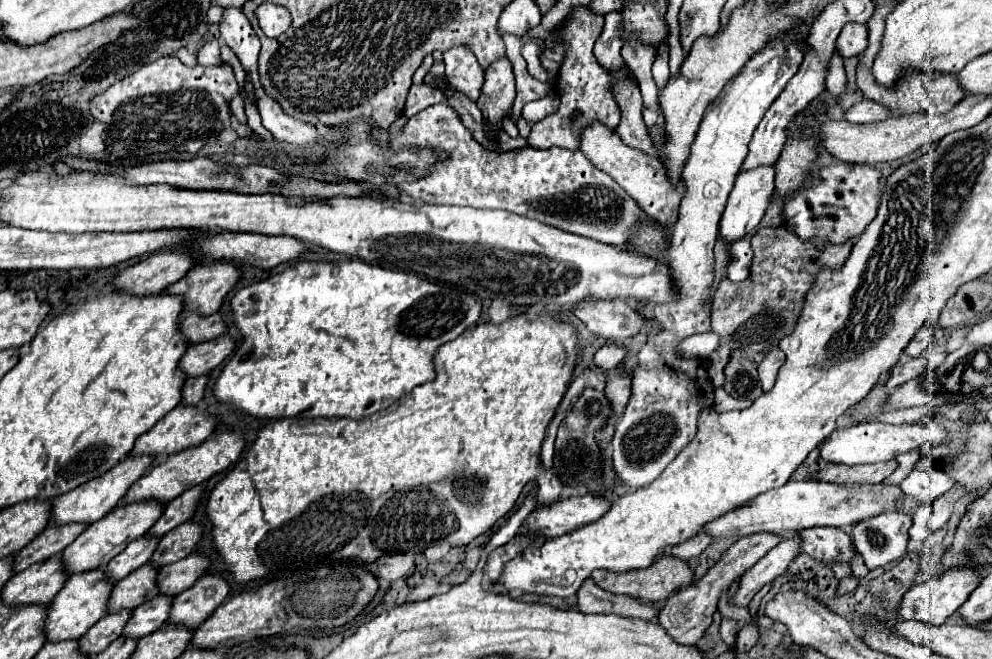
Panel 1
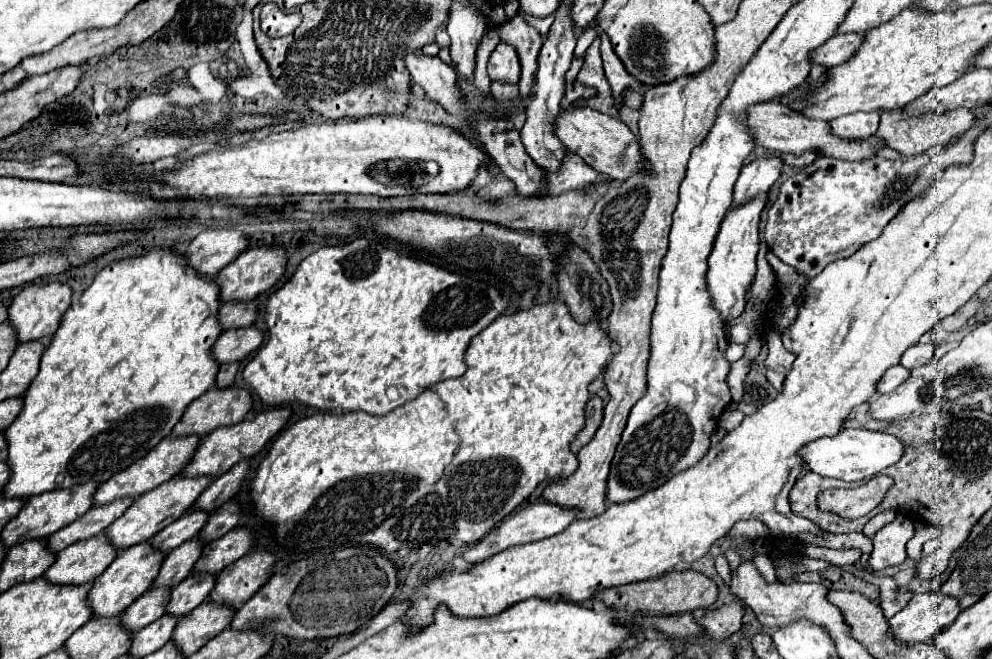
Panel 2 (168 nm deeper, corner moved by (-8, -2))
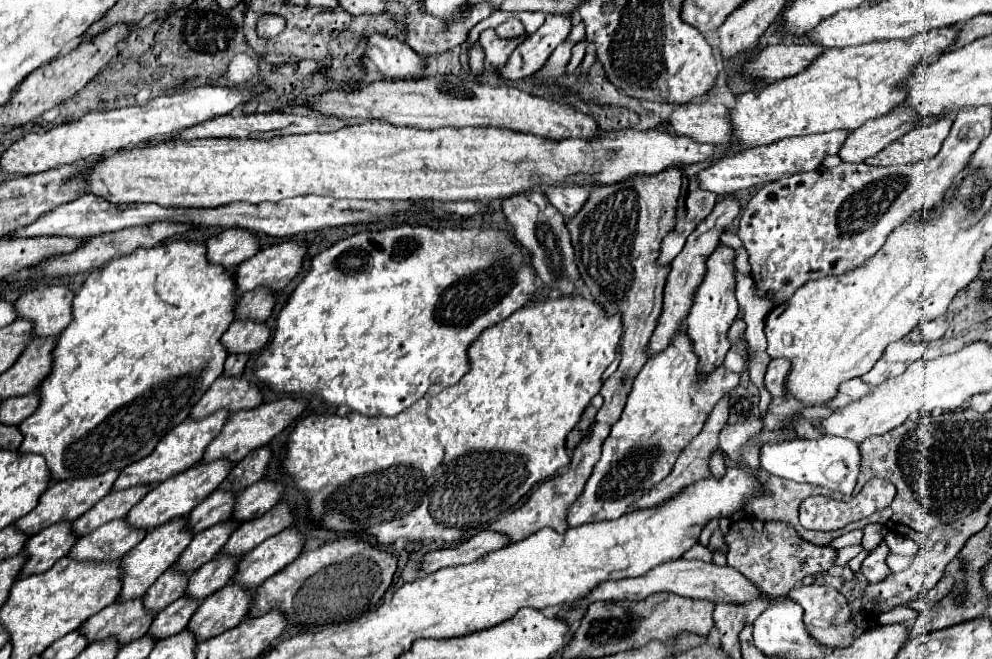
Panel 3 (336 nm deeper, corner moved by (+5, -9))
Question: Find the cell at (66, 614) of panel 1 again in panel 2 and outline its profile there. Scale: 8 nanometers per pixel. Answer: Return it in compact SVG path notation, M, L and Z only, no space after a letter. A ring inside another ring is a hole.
M149 542L135 544L123 552L117 554L117 558L105 568L103 574L99 574L93 580L93 588L87 594L87 606L91 608L93 618L101 616L119 616L131 602L135 602L147 588L151 586L151 580L155 578L155 572L159 572L159 564L163 562L163 554L155 552Z

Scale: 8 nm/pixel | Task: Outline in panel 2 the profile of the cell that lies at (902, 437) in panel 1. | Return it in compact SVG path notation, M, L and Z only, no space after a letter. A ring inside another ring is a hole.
M843 428L837 436L833 438L819 438L813 440L811 444L803 446L799 454L803 460L809 464L809 468L821 476L829 478L839 478L845 482L859 482L865 478L871 478L885 470L887 466L895 464L901 460L905 450L905 444L887 432L875 432L875 430L855 430L855 428Z

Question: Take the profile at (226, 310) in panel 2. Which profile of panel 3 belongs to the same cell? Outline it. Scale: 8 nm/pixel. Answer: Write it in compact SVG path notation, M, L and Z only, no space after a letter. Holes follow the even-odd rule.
M266 287L252 289L240 297L238 307L236 307L236 315L250 317L250 319L262 323L272 315L276 301L278 301L278 293L274 293Z

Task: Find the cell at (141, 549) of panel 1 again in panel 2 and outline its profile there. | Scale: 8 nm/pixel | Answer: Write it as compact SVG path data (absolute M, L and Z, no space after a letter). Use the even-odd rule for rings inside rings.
M187 512L181 518L177 518L173 524L163 528L159 534L155 534L149 540L149 544L167 556L173 548L191 540L195 536L195 532L199 532L199 528L203 528L203 520L207 516L209 514L205 514L205 512Z

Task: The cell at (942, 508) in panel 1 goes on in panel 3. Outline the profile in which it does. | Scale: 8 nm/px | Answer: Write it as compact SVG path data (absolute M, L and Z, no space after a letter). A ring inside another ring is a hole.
M889 554L886 563L892 572L899 572L906 569L910 565L911 560L909 560L908 557L902 557L901 555Z

